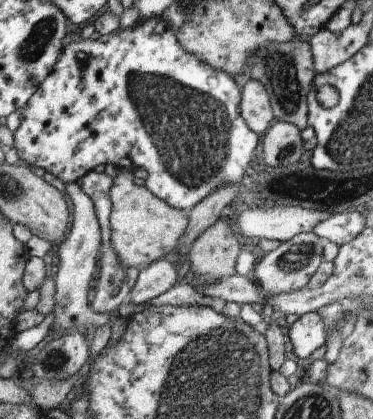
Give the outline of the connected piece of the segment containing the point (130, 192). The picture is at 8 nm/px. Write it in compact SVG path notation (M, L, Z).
M131 169L124 170L116 179L110 190L112 207L110 208L110 225L114 251L120 261L128 267L139 264L151 264L163 259L178 246L190 222L184 210L169 206L153 194L146 186L138 187L133 183Z

